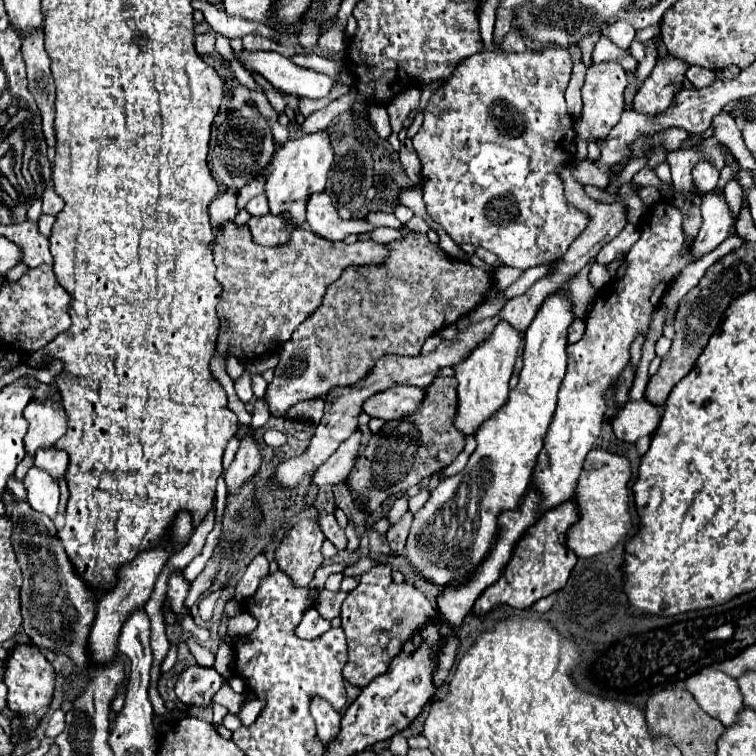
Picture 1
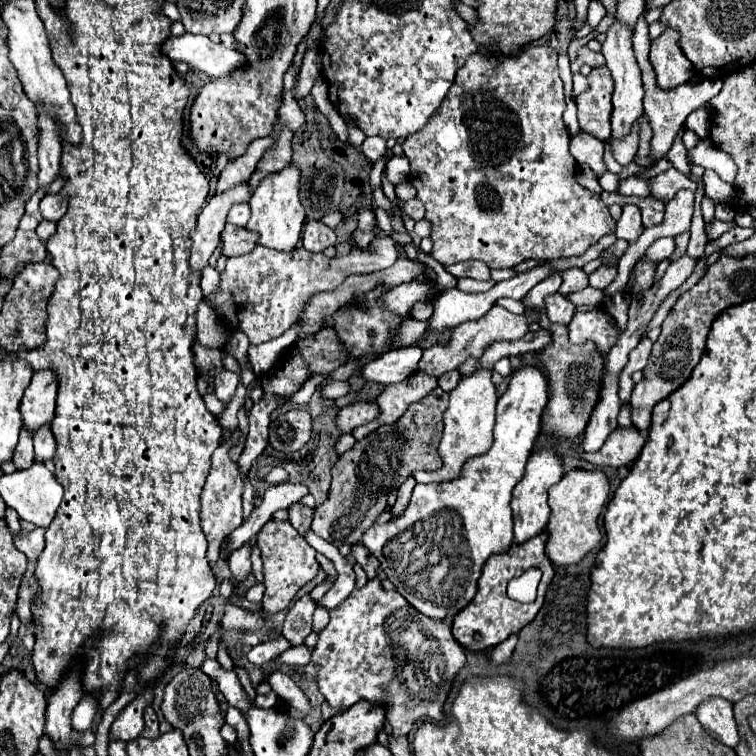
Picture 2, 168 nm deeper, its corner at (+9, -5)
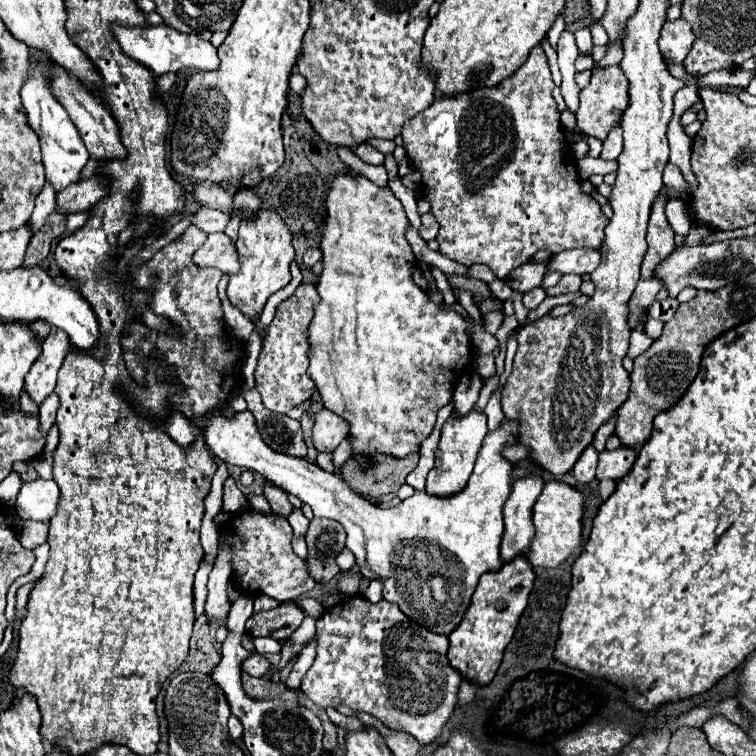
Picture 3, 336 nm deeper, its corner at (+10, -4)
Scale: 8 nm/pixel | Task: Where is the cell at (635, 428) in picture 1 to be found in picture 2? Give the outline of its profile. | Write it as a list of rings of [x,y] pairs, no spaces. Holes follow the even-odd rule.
[[[635,427],[615,429],[597,453],[585,455],[585,461],[597,467],[615,467],[615,469],[623,465],[629,467],[639,457],[643,445],[645,445],[645,439]]]

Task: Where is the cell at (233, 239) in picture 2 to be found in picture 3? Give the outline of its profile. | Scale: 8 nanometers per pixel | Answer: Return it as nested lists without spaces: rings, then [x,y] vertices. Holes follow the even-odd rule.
[[[224,232],[208,234],[204,246],[194,252],[194,262],[200,268],[210,266],[222,270],[224,274],[240,272],[240,254],[236,250],[236,244]]]

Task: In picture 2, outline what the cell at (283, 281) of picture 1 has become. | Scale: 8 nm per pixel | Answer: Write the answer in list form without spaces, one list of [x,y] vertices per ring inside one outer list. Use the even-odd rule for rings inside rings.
[[[377,237],[369,251],[353,249],[345,257],[325,257],[323,253],[309,253],[305,249],[281,253],[267,247],[255,247],[249,255],[227,259],[227,267],[221,273],[221,291],[215,295],[215,305],[229,329],[241,329],[253,345],[259,345],[281,337],[293,321],[299,319],[301,309],[311,295],[337,289],[349,275],[387,269],[395,259],[395,241],[389,237]]]

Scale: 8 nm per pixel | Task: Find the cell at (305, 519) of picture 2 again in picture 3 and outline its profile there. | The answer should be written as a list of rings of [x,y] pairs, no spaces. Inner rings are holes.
[[[266,486],[266,490],[264,490],[264,496],[266,496],[266,500],[270,502],[270,506],[272,506],[272,512],[274,514],[278,514],[278,516],[282,516],[282,518],[288,518],[290,514],[292,514],[292,510],[294,510],[294,506],[290,504],[290,500],[288,500],[288,496],[280,490],[280,488],[276,488],[276,486]]]

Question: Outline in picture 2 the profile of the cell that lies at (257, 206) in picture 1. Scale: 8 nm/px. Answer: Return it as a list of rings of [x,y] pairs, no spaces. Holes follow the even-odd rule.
[[[237,203],[237,205],[233,205],[233,207],[229,209],[229,213],[227,213],[227,223],[237,225],[237,227],[245,227],[247,221],[249,221],[249,213],[251,213],[249,203]]]

